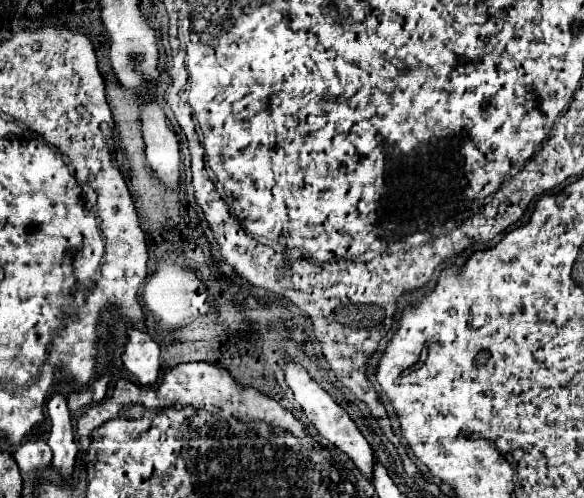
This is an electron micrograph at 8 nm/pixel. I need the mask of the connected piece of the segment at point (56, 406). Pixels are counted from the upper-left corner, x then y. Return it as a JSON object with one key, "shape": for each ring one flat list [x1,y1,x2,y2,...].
{"shape":[[53,393,47,403,49,419,51,419,51,433,49,433,49,447,53,451,53,465,59,469,61,475,71,475,77,445,73,441,73,425,71,425,71,411,67,409,67,397,63,393]]}

